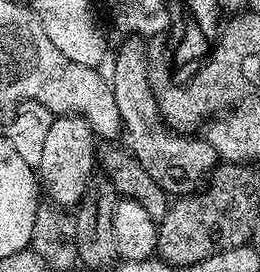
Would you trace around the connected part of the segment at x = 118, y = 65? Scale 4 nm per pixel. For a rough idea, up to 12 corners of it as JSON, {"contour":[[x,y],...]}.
{"contour":[[126,36],[111,76],[124,144],[176,199],[219,164],[161,120],[146,42]]}

